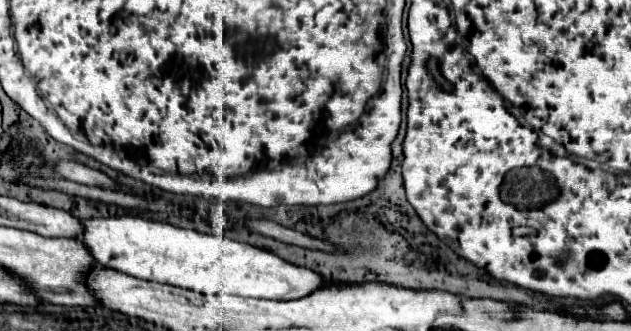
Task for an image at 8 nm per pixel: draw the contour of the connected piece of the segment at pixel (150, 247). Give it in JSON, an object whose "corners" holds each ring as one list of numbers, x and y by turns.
{"corners":[[132,215,110,217,110,219,88,219,82,223,84,223,84,233,80,235,80,241,88,247,88,251,94,255,98,263,110,269,122,269,122,273,130,273,146,281,162,281,166,285,178,285,182,289,190,289,202,295,222,293,222,295,288,301,288,299,300,299,328,283,326,279,322,279,318,273,312,273,310,269,296,267,266,249,258,249,248,243,238,243,238,241,226,239,224,235,206,235,206,233,198,233,192,229,180,229,168,223,148,221,142,217,132,217]]}

